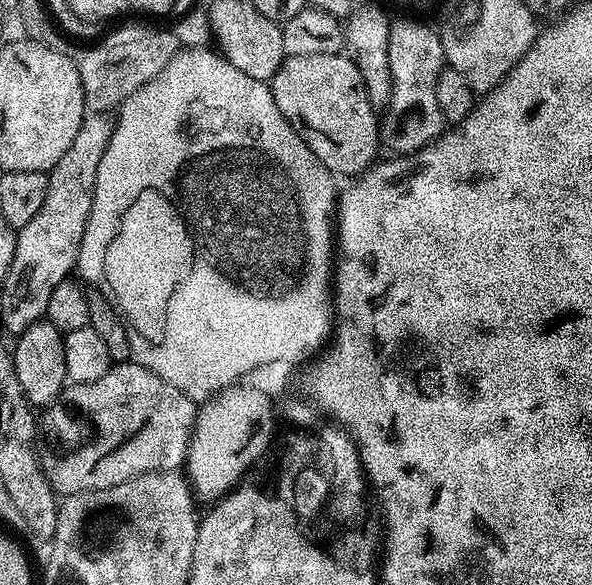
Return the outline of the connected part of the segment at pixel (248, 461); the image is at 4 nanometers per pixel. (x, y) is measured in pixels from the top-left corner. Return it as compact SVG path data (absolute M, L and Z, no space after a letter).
M237 385L227 386L225 390L218 391L213 398L206 399L198 406L184 470L189 481L196 487L199 499L214 500L226 491L233 490L238 485L244 468L255 465L257 459L267 453L268 430L261 425L264 420L263 399L245 398L238 394L238 389Z

